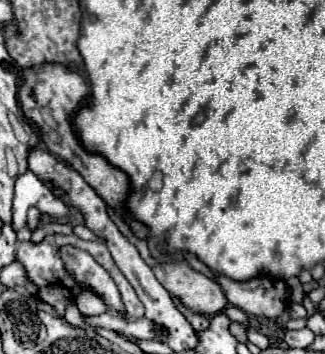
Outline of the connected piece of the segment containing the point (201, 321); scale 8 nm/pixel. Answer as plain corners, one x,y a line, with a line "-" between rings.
172,297
172,299
174,300
174,303
176,304
180,312
182,312
182,314
186,316
187,320
192,324
194,330
199,331
199,330
204,330
208,328
209,320
206,317
200,316
192,312
192,310
190,310
189,308
186,308
180,302
180,300
178,300
178,298

